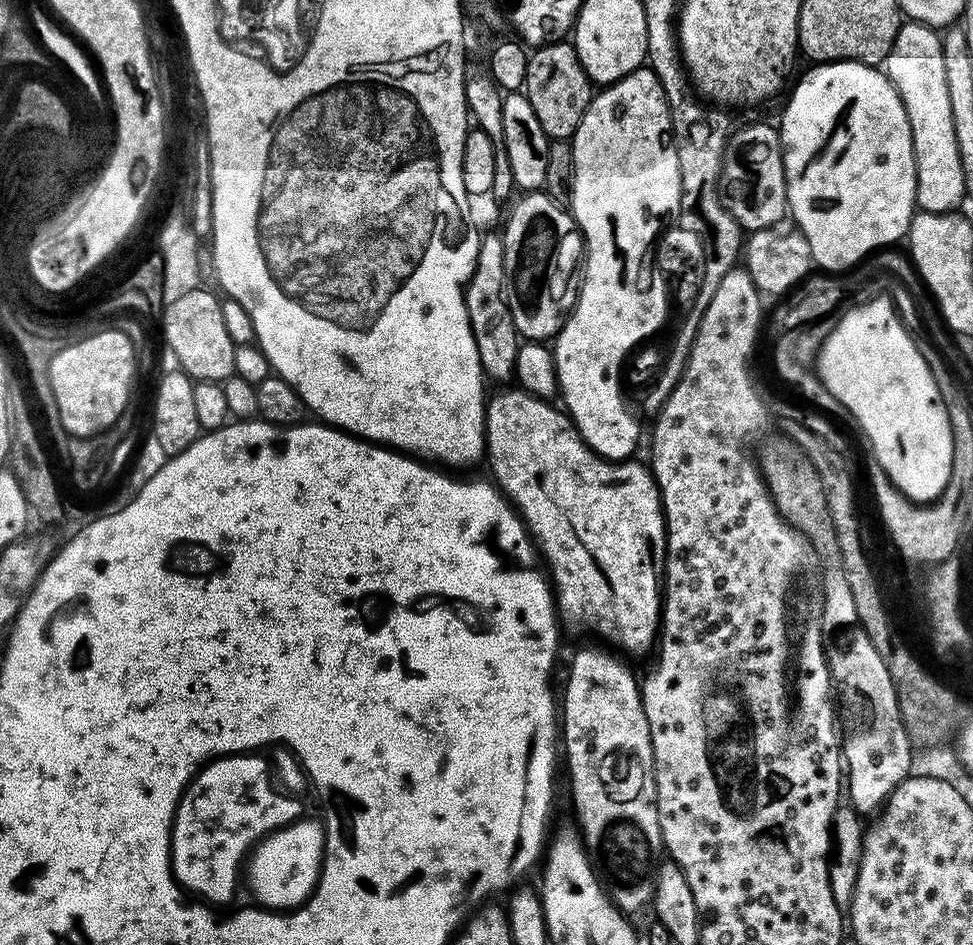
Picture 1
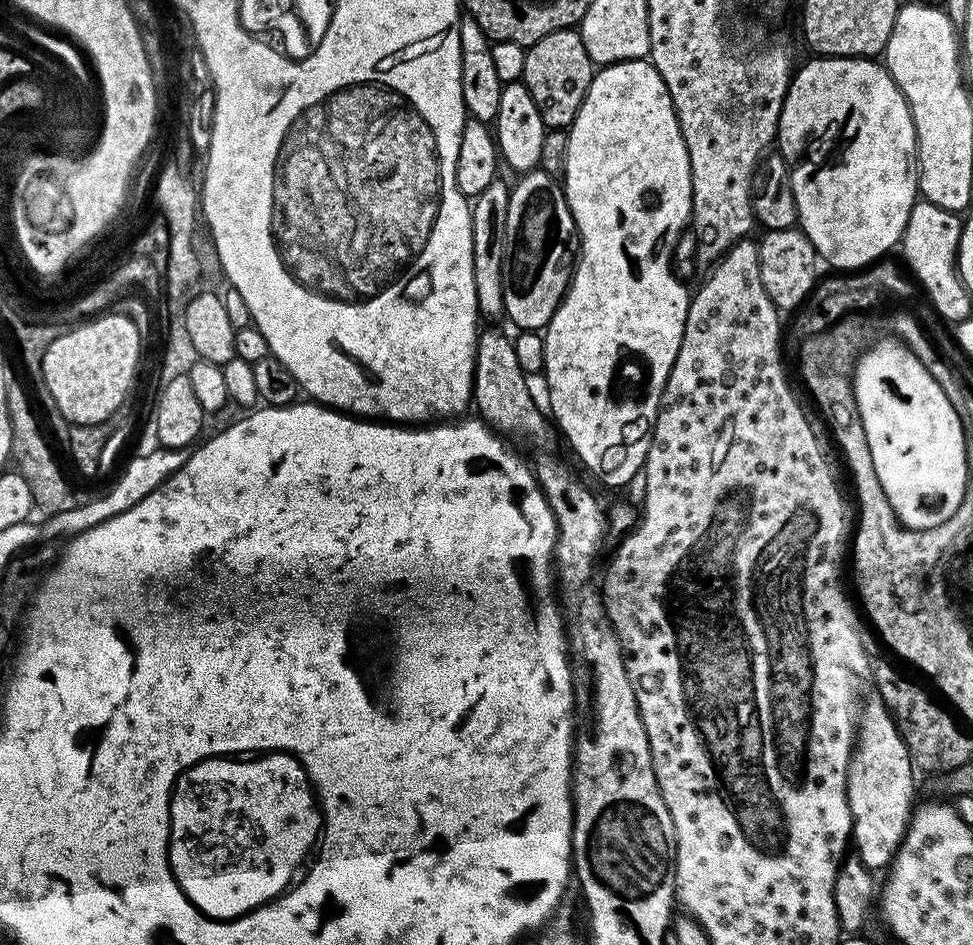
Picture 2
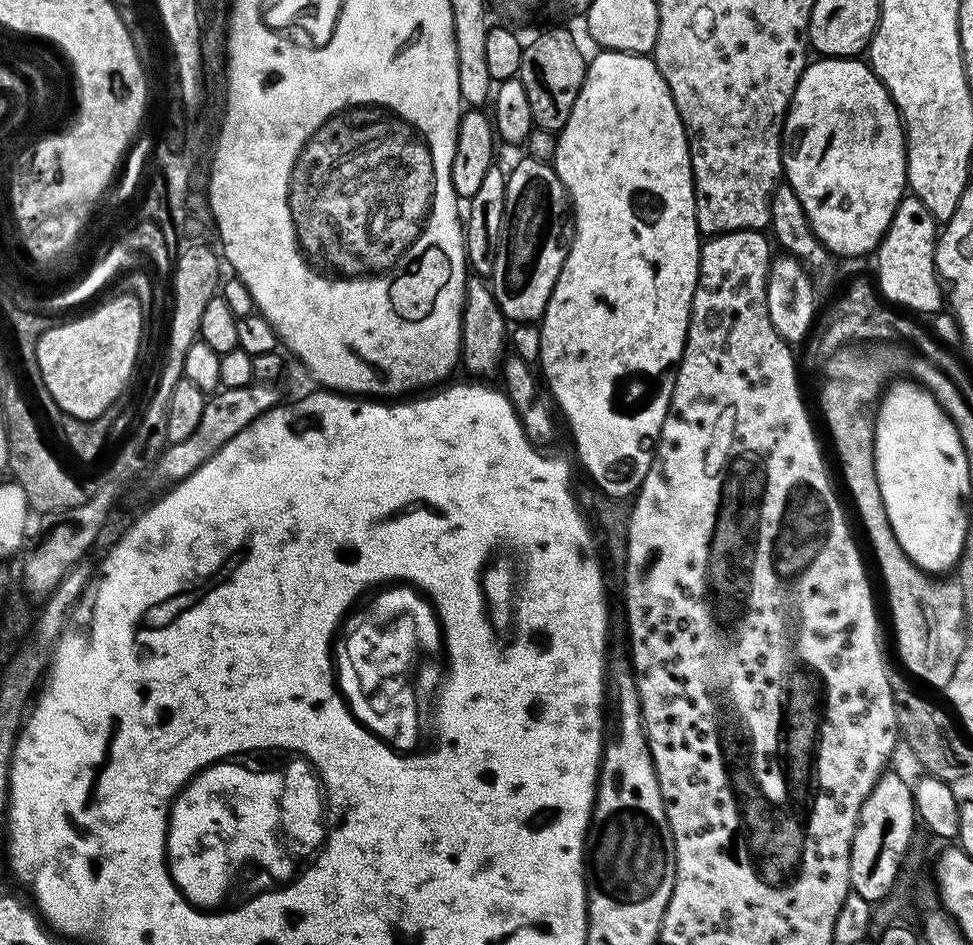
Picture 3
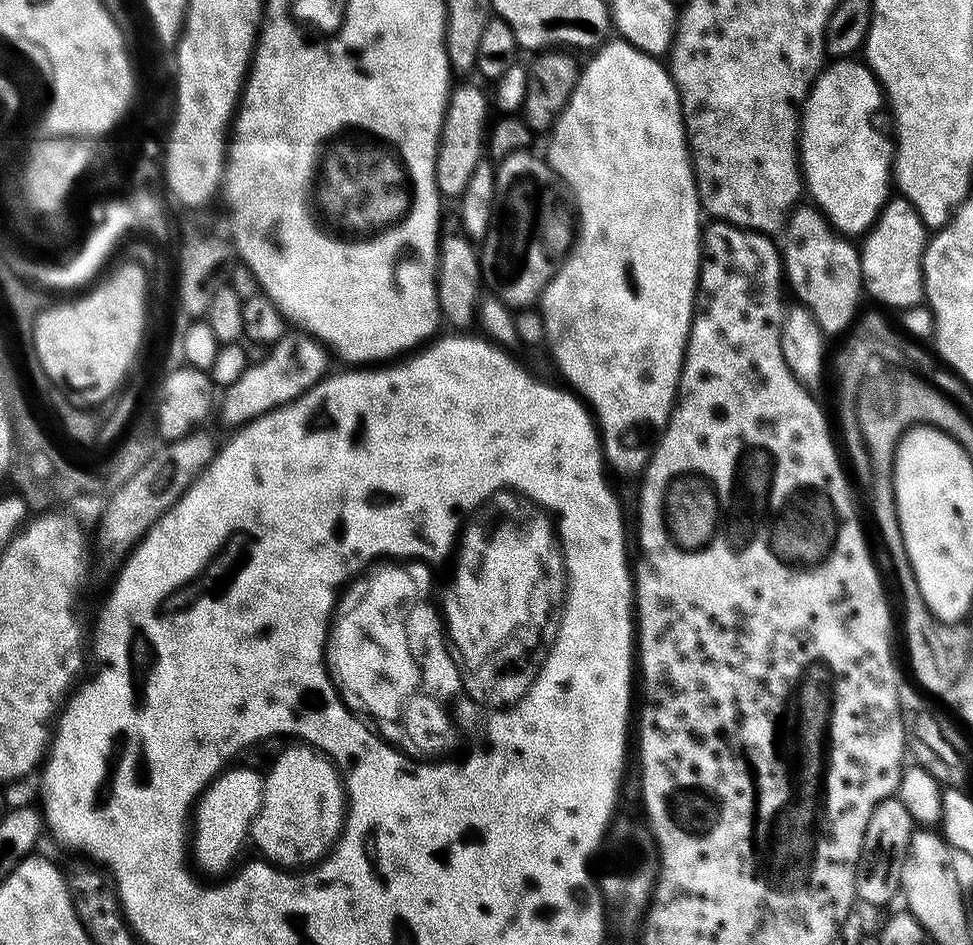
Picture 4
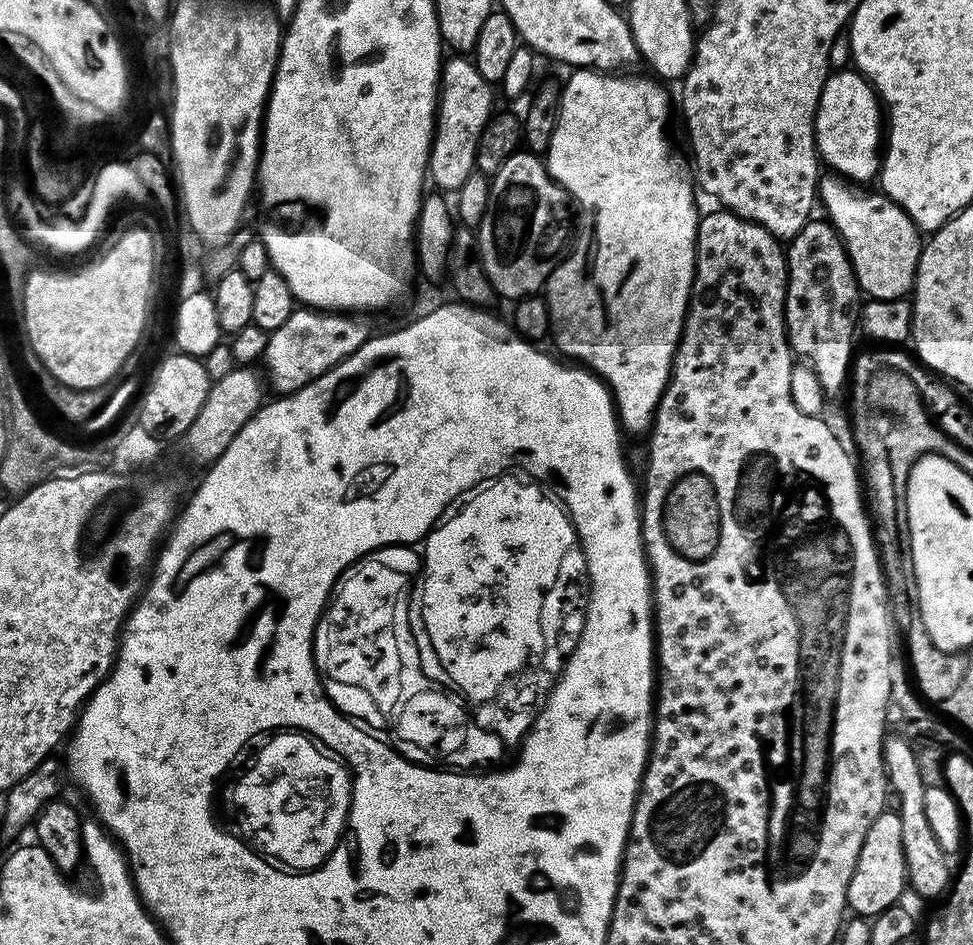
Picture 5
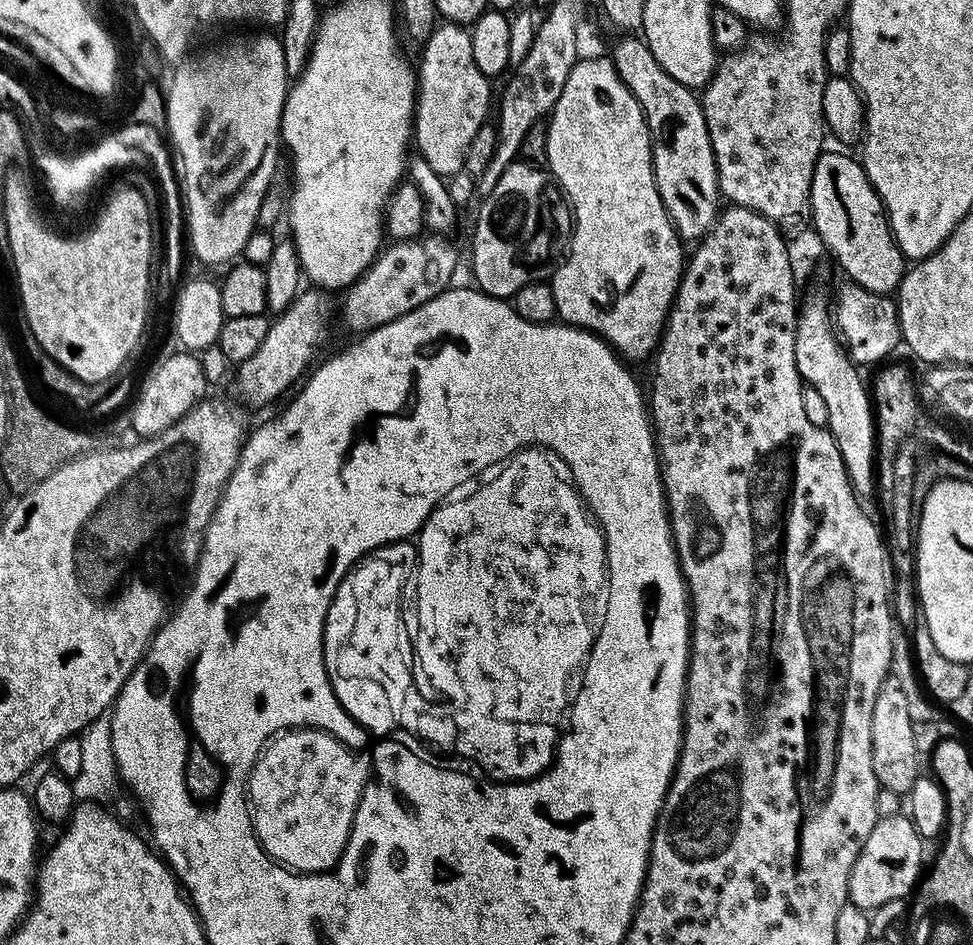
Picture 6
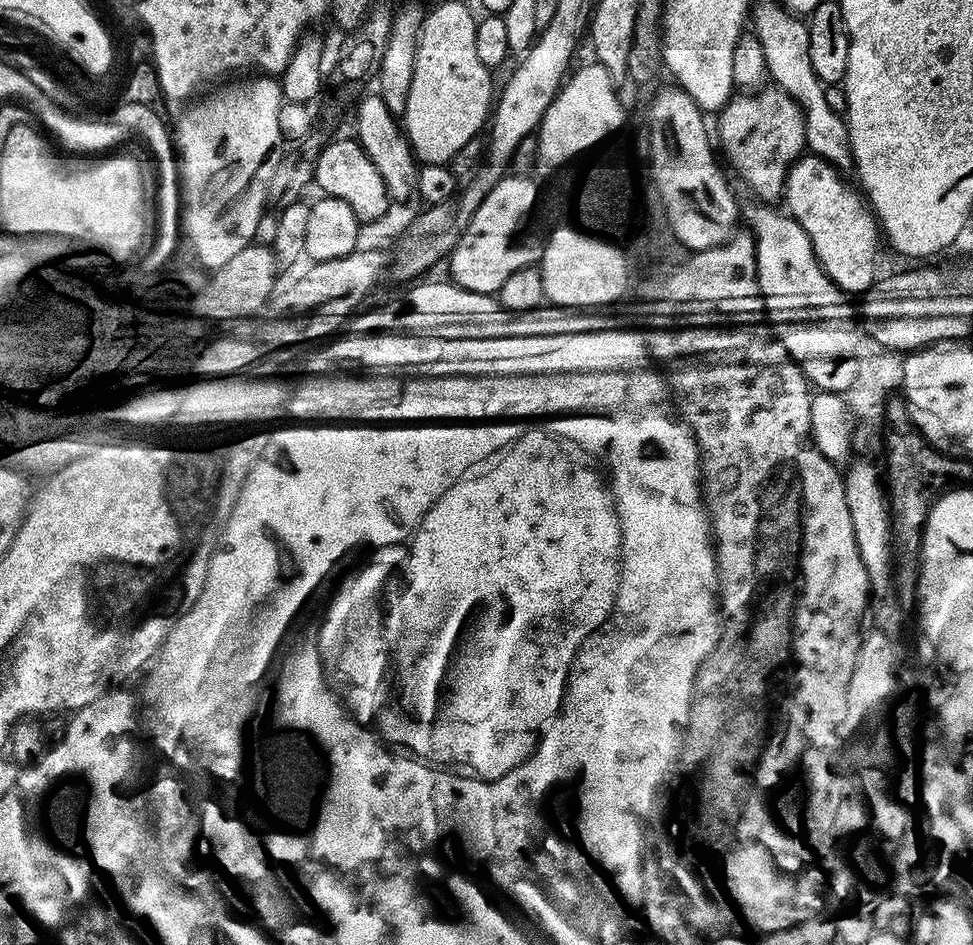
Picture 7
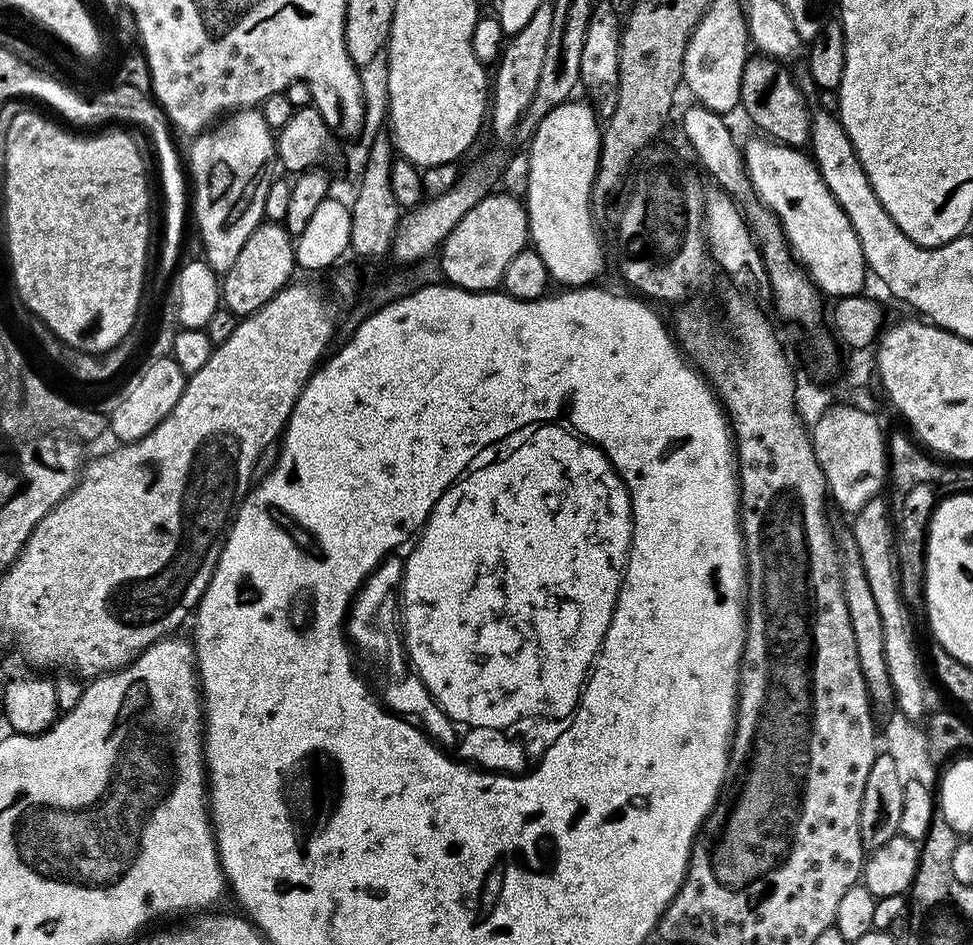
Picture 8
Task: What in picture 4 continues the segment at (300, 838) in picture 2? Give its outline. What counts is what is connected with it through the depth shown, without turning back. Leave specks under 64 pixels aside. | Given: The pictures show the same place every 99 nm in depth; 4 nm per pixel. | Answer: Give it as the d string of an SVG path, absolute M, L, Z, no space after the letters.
M248 768L225 770L200 793L190 820L190 852L197 869L224 872L249 839L252 819L260 813L264 776Z

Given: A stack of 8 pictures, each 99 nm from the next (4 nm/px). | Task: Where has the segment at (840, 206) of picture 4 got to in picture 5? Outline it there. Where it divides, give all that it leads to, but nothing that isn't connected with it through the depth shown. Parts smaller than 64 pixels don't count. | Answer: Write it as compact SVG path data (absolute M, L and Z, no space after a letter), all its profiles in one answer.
M836 70L829 75L816 111L816 151L833 173L852 182L861 182L877 175L882 167L882 101L865 76L856 70Z

